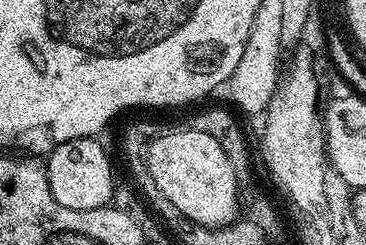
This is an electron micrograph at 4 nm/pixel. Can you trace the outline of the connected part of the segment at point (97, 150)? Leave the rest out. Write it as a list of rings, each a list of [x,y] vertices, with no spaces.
[[[96,137],[76,138],[49,151],[45,162],[47,180],[51,184],[51,196],[55,196],[63,208],[90,210],[114,201],[113,166],[109,163],[108,152],[97,141]]]

